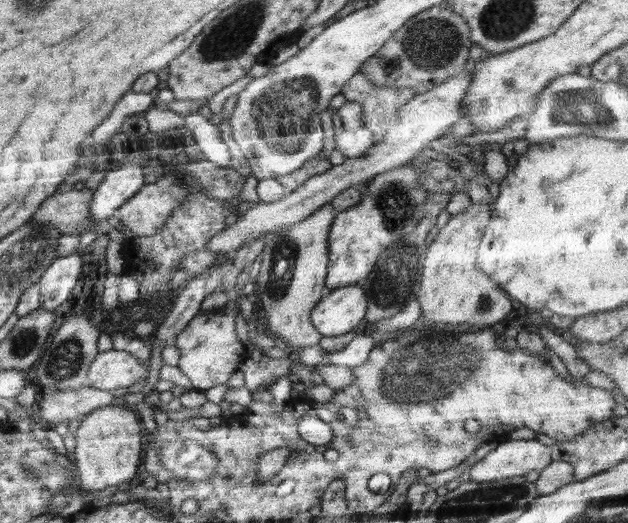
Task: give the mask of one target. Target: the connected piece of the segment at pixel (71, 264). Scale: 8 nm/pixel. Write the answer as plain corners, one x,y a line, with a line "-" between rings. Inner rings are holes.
77,251
58,257
51,263
37,283
43,309
53,312
53,309
69,299
80,278
82,263
82,257

